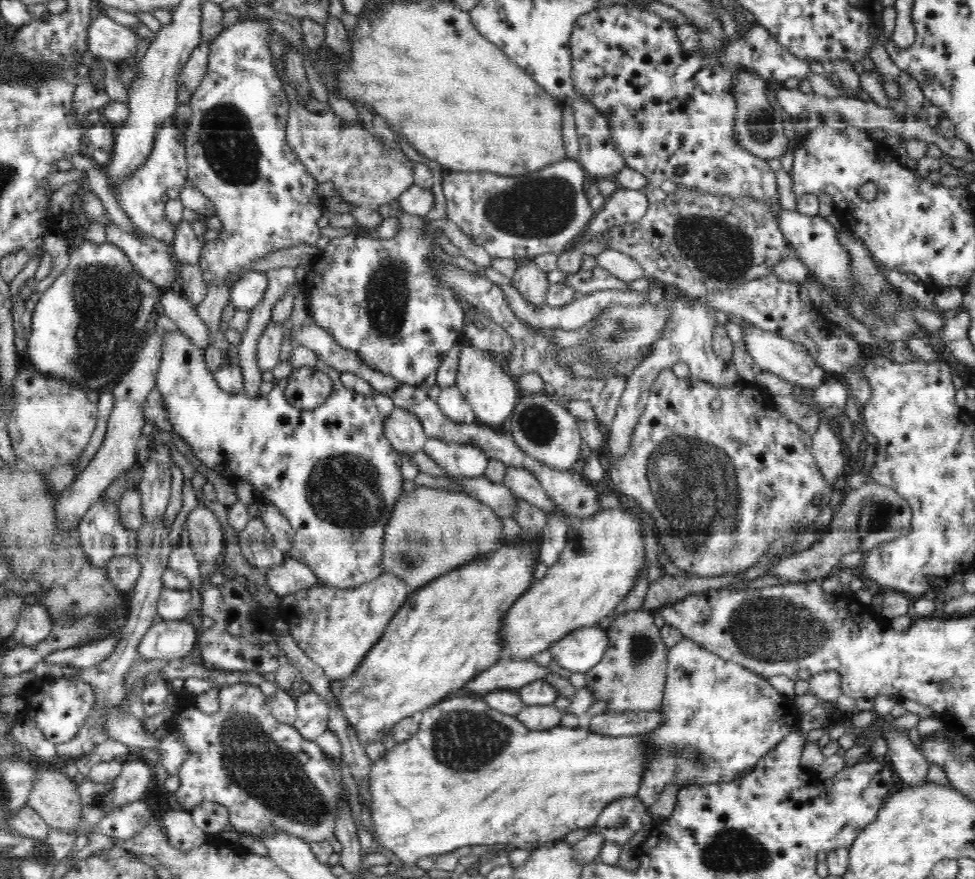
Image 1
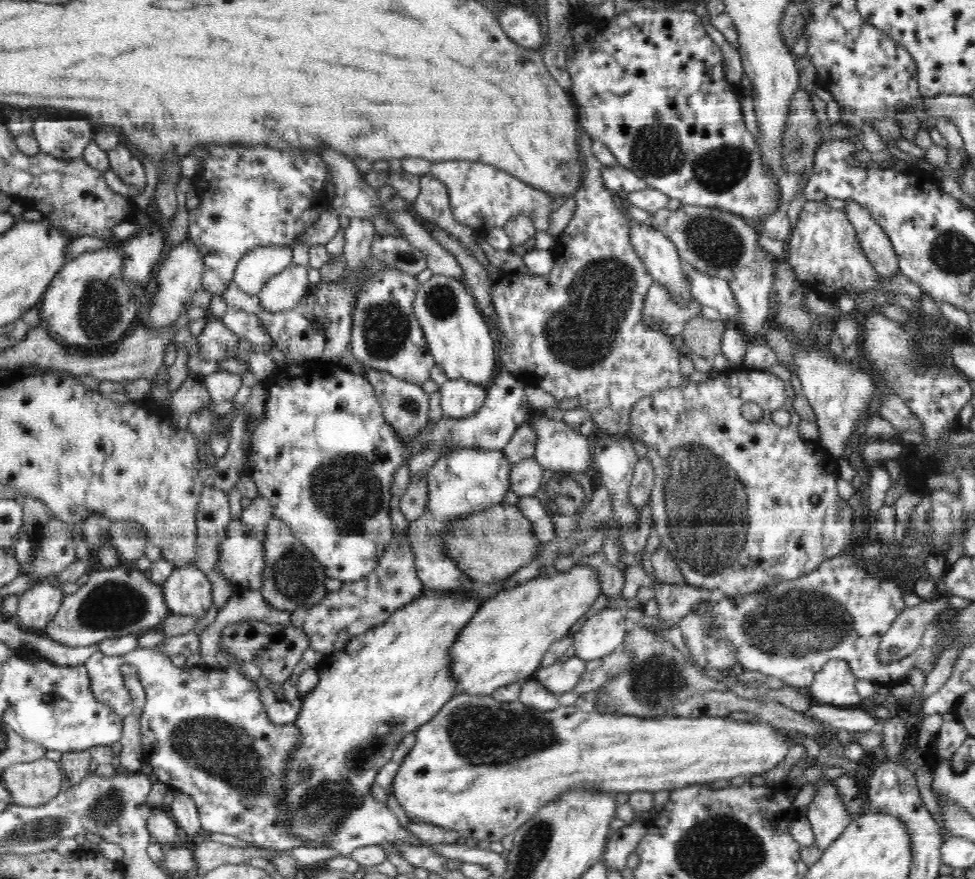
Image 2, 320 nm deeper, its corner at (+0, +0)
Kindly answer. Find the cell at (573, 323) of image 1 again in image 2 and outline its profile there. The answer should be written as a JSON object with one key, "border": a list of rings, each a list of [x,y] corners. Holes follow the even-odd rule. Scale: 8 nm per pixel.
{"border":[[[655,282],[644,298],[643,322],[669,337],[675,337],[684,332],[686,323],[700,315],[701,310],[702,306],[696,299],[682,305],[676,299],[672,299],[668,287]]]}

